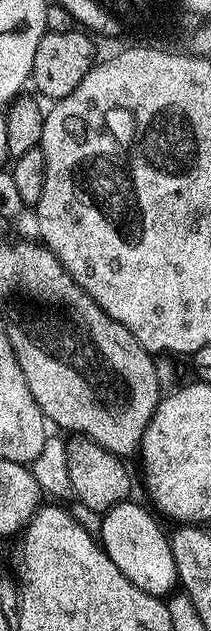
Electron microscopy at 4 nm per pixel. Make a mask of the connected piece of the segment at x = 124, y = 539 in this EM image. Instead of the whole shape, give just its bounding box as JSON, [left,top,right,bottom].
[98,502,178,597]

